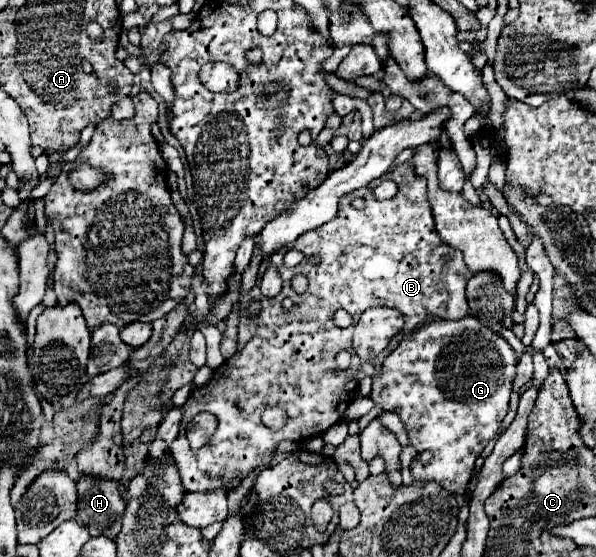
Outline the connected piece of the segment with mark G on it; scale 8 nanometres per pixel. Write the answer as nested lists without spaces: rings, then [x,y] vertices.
[[[472,316],[462,320],[432,320],[410,334],[410,338],[404,338],[400,346],[390,356],[386,356],[382,374],[374,378],[370,398],[386,412],[396,412],[402,418],[410,436],[410,446],[418,448],[418,452],[430,450],[434,454],[428,466],[416,464],[416,470],[412,470],[416,480],[434,480],[452,494],[464,494],[466,484],[472,478],[476,458],[496,436],[500,422],[508,414],[516,364],[518,358],[510,344]]]

